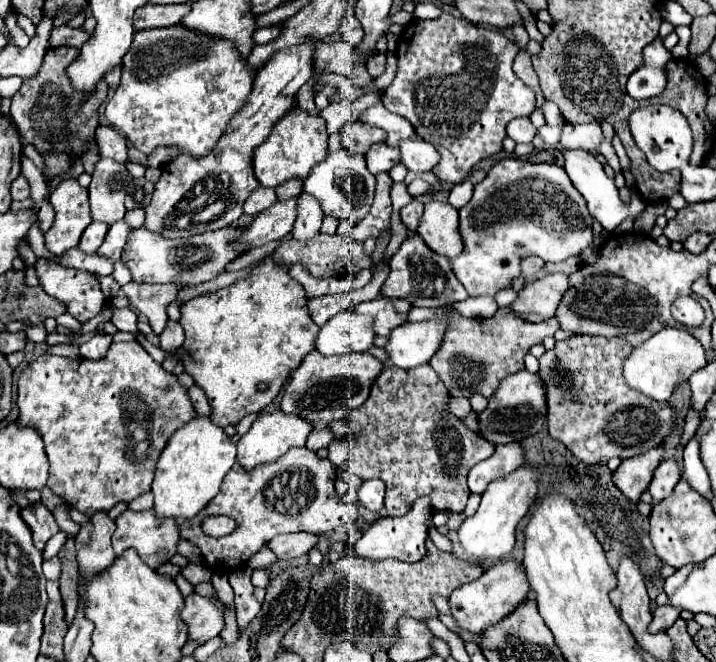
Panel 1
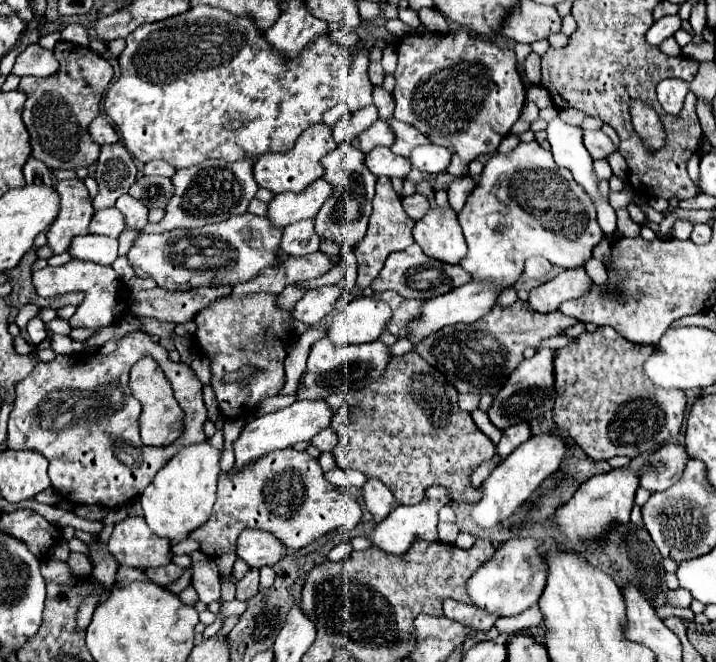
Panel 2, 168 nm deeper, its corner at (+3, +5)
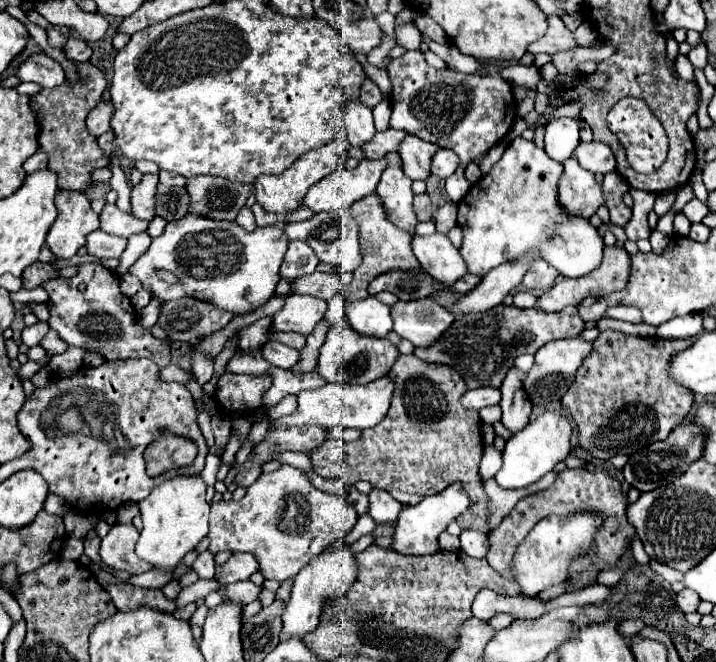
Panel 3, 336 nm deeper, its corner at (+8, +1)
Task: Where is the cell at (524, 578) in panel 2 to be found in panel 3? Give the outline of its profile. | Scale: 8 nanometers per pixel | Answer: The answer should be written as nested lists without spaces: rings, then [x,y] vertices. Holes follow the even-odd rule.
[[[572,513],[568,517],[550,515],[536,523],[536,527],[526,535],[524,543],[518,547],[512,563],[514,581],[520,583],[524,595],[536,595],[546,587],[564,583],[568,577],[570,563],[594,543],[594,531],[602,525],[600,517],[594,513]]]

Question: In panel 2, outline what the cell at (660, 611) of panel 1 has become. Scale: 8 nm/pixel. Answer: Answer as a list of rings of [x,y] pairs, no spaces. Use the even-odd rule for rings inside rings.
[[[675,589],[667,593],[667,605],[671,607],[689,607],[693,601],[693,597],[685,591],[685,589]]]

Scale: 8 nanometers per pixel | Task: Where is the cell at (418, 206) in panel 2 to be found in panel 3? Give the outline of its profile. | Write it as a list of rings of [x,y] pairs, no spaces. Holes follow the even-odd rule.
[[[426,193],[414,197],[414,209],[416,209],[418,221],[432,221],[432,213],[434,213],[434,209],[432,209],[430,197],[428,197]]]

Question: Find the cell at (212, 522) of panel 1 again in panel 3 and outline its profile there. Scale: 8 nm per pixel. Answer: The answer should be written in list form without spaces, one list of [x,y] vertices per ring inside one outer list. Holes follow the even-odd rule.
[[[234,553],[226,563],[216,565],[214,579],[220,585],[226,587],[230,583],[248,579],[256,571],[258,571],[258,561],[254,559],[254,555],[250,555],[250,553]]]

